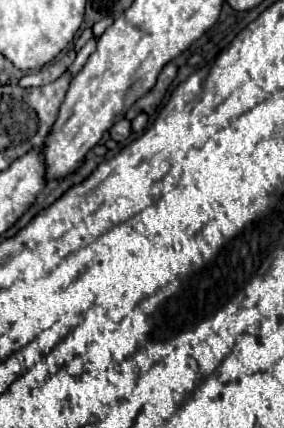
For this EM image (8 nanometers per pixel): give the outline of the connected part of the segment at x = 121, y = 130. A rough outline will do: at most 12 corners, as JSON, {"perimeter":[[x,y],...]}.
{"perimeter":[[125,118],[117,121],[109,130],[117,143],[131,134],[131,123]]}

